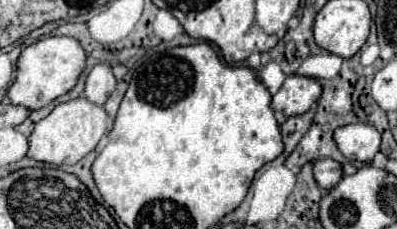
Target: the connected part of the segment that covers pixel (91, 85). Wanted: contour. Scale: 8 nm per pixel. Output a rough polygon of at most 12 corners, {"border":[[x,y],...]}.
{"border":[[97,64],[85,80],[85,98],[103,106],[117,80],[109,64]]}

